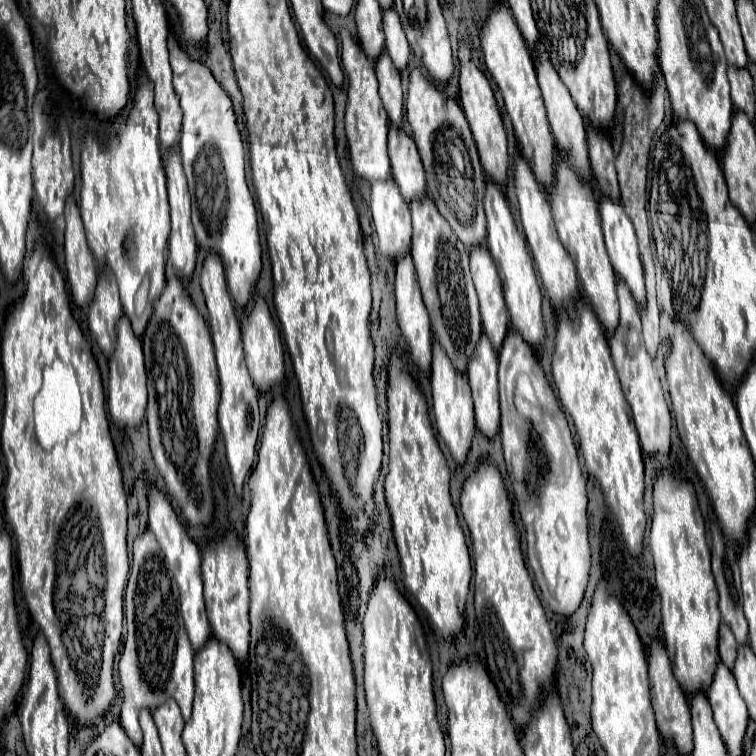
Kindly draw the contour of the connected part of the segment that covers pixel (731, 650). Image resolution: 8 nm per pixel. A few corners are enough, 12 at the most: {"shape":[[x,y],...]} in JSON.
{"shape":[[726,623],[720,625],[718,651],[728,669],[734,665],[736,639]]}

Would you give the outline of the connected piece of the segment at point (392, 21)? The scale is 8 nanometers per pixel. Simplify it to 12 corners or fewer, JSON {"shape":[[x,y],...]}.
{"shape":[[394,9],[384,11],[386,51],[396,69],[410,59],[410,45]]}

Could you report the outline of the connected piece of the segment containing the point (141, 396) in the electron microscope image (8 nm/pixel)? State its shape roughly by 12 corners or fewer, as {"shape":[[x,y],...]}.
{"shape":[[126,315],[110,357],[108,411],[136,429],[146,411],[142,343]]}

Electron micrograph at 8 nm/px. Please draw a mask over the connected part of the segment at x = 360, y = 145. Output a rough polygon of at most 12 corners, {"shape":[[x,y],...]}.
{"shape":[[340,31],[346,147],[356,175],[390,177],[374,63]]}

